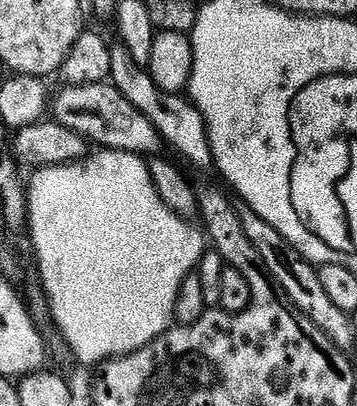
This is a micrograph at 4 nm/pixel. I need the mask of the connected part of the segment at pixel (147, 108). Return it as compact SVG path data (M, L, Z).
M113 46L110 65L112 86L118 88L122 97L126 97L126 101L130 101L130 105L134 105L155 125L167 146L169 143L182 158L189 159L190 162L197 163L200 167L206 166L211 159L213 162L214 143L213 140L212 143L208 140L210 128L206 122L205 112L201 111L191 98L185 97L183 94L171 95L158 89L158 85L152 80L152 76L148 74L147 70L134 61L128 47Z

